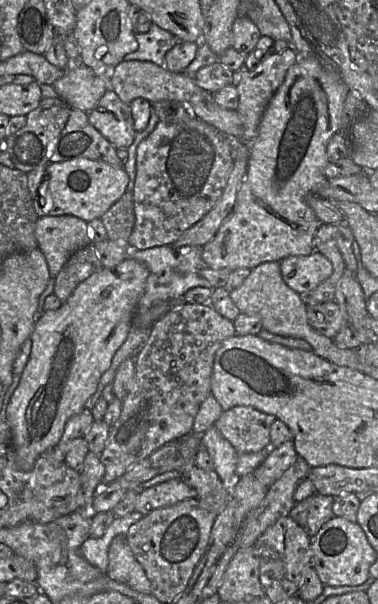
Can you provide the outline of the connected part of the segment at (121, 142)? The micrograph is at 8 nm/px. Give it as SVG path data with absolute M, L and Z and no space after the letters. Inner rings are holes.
M108 90L88 114L90 124L116 149L127 149L134 141L136 130L130 105Z

